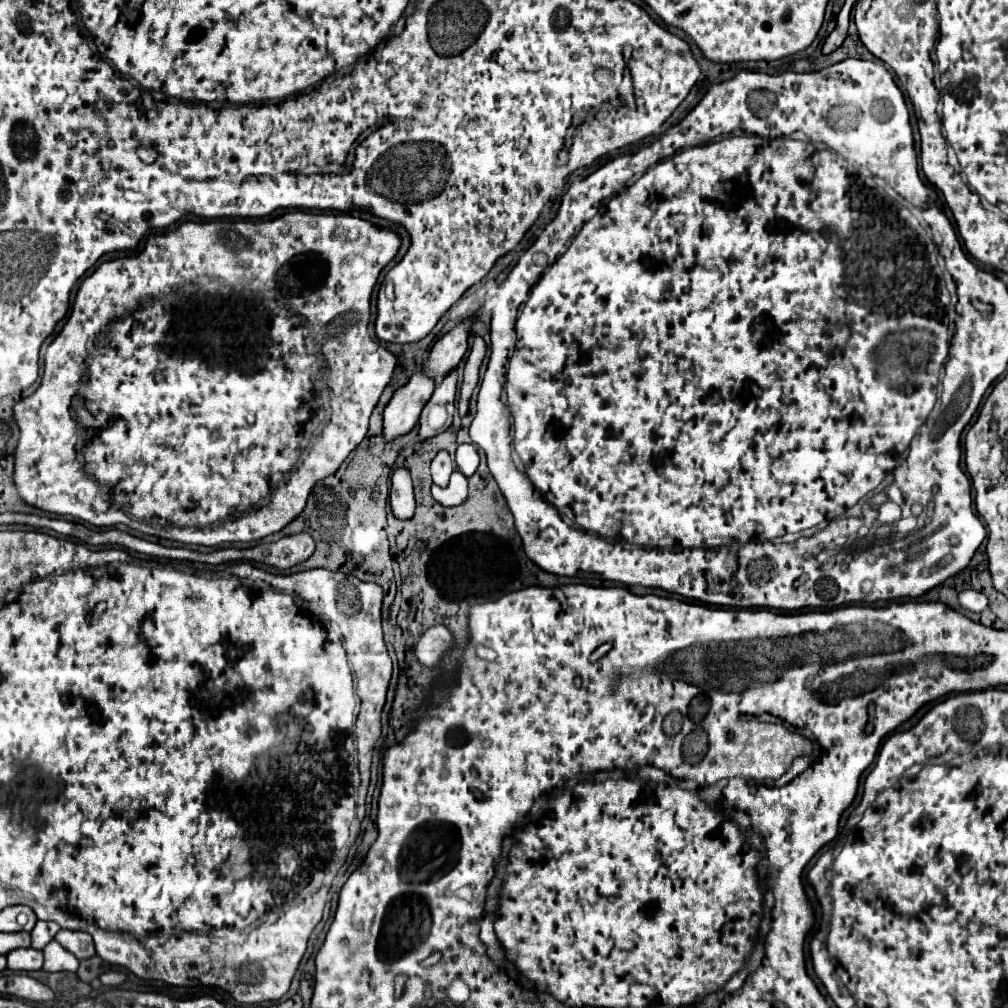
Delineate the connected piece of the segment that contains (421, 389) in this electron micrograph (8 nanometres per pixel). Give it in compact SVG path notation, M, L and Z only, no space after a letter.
M417 371L405 387L395 391L393 399L383 411L385 443L391 443L397 437L403 437L415 429L425 403L431 399L433 389L433 379L427 379L427 375Z

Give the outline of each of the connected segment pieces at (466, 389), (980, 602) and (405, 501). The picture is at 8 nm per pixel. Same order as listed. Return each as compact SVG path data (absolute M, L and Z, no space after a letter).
M473 335L473 337L471 337L469 355L467 355L467 361L465 361L465 379L463 379L461 393L459 393L459 415L461 415L461 417L467 415L469 399L471 399L471 395L473 395L473 389L477 387L479 367L481 367L481 363L483 363L485 353L487 353L487 345L485 345L483 337Z
M967 589L967 591L963 591L963 593L959 595L959 605L961 605L963 609L967 609L967 611L981 613L981 611L985 611L985 609L987 609L989 599L987 599L983 593L979 593L979 591Z
M395 469L391 485L391 513L397 519L411 519L415 515L413 483L407 469Z

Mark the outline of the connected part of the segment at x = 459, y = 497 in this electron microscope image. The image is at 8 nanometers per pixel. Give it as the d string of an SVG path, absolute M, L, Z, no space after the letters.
M455 471L451 475L449 487L443 489L439 485L431 485L431 495L443 507L457 507L459 503L465 503L465 499L467 499L467 477L463 477L459 471Z

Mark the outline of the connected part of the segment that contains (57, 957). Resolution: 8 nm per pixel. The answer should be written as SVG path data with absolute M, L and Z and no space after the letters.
M51 941L43 949L43 953L45 953L45 965L43 965L45 971L51 971L51 973L73 971L75 973L79 969L79 959L73 953L69 953L67 949L63 949L57 941Z

